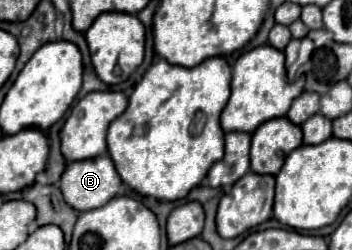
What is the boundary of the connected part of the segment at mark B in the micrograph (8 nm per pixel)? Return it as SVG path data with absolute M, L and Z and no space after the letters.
M109 155L67 163L61 177L61 193L75 211L103 207L119 193L121 179Z

